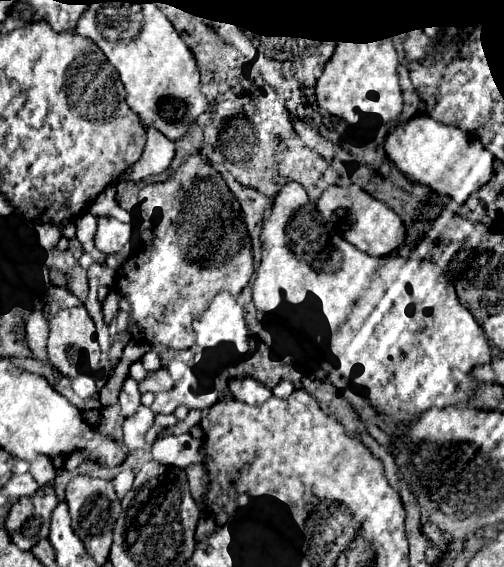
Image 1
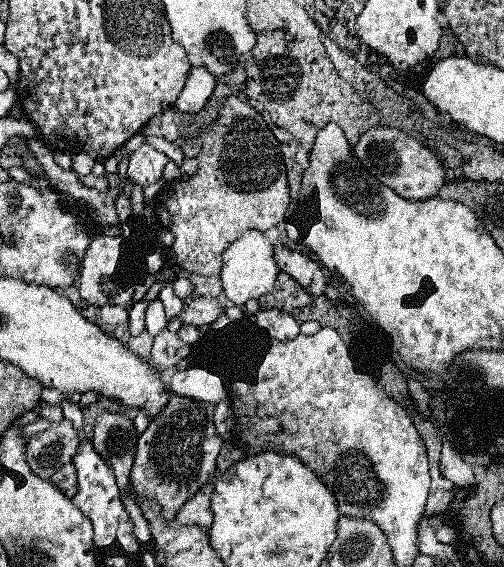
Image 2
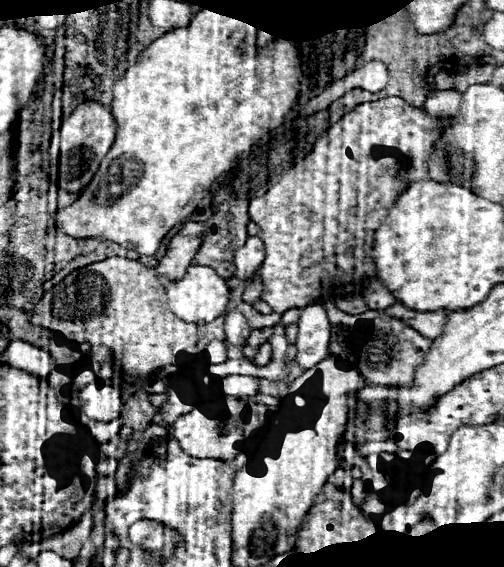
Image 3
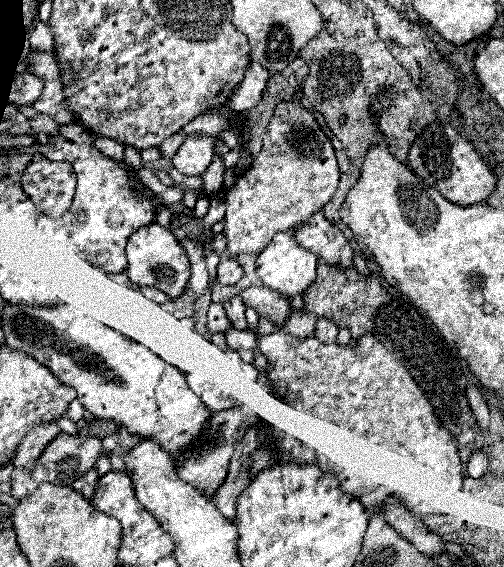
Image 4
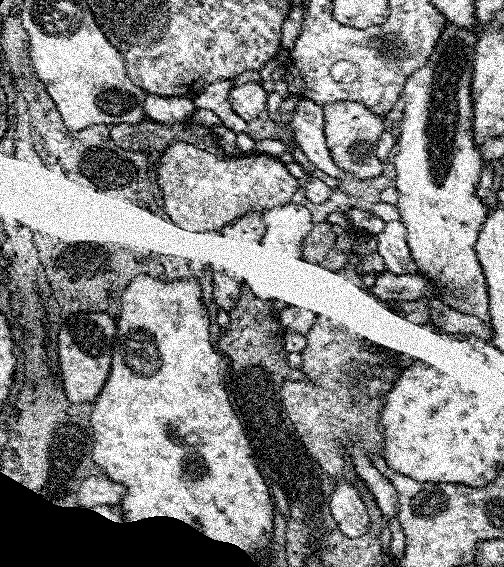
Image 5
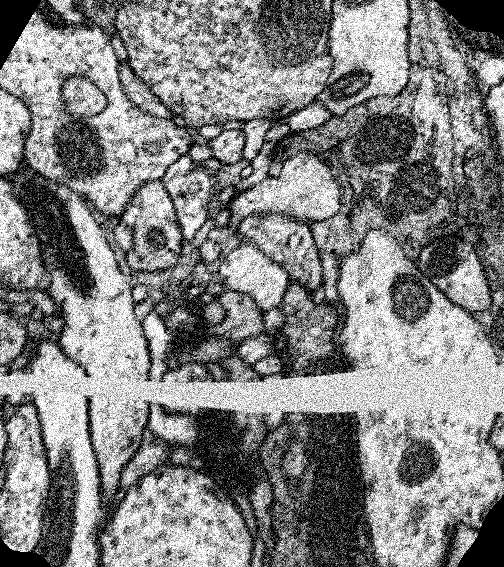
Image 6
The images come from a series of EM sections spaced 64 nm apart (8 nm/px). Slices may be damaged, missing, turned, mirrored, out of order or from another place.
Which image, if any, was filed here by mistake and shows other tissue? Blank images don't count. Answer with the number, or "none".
none

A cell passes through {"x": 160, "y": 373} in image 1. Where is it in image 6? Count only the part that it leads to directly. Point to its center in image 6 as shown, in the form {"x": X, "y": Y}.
{"x": 243, "y": 319}

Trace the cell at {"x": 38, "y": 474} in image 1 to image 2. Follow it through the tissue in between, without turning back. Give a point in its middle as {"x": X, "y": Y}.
{"x": 72, "y": 411}

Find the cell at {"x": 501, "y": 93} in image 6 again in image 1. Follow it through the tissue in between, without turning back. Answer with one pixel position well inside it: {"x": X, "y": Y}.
{"x": 362, "y": 84}

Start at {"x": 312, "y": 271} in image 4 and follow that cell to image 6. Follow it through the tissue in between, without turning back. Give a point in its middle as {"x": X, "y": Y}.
{"x": 245, "y": 269}

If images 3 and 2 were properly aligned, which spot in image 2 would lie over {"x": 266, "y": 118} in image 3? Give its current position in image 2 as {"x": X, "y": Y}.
{"x": 418, "y": 354}

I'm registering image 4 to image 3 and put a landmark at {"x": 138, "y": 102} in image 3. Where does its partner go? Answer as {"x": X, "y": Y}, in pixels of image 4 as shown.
{"x": 483, "y": 229}

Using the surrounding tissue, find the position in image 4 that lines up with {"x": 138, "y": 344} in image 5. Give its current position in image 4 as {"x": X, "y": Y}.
{"x": 418, "y": 207}

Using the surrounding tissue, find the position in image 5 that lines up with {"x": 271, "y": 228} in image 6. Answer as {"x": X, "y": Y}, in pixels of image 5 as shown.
{"x": 252, "y": 208}

